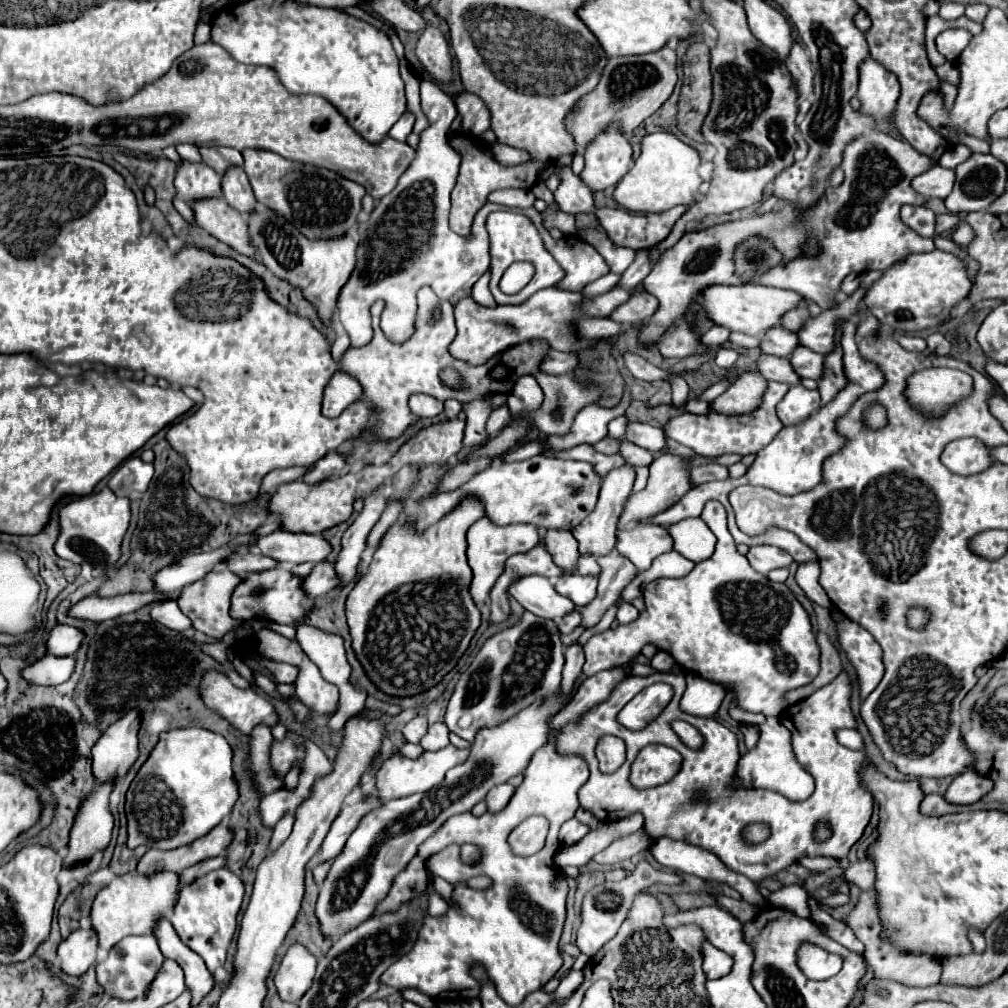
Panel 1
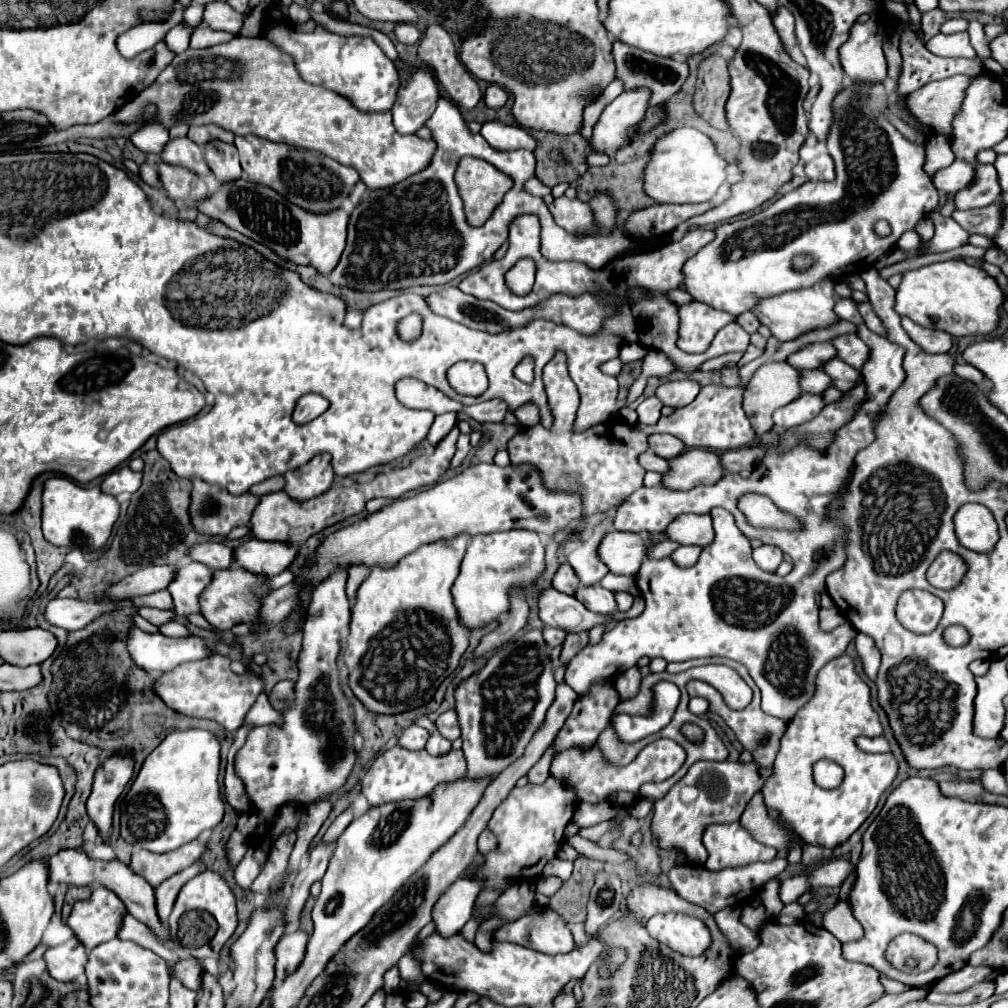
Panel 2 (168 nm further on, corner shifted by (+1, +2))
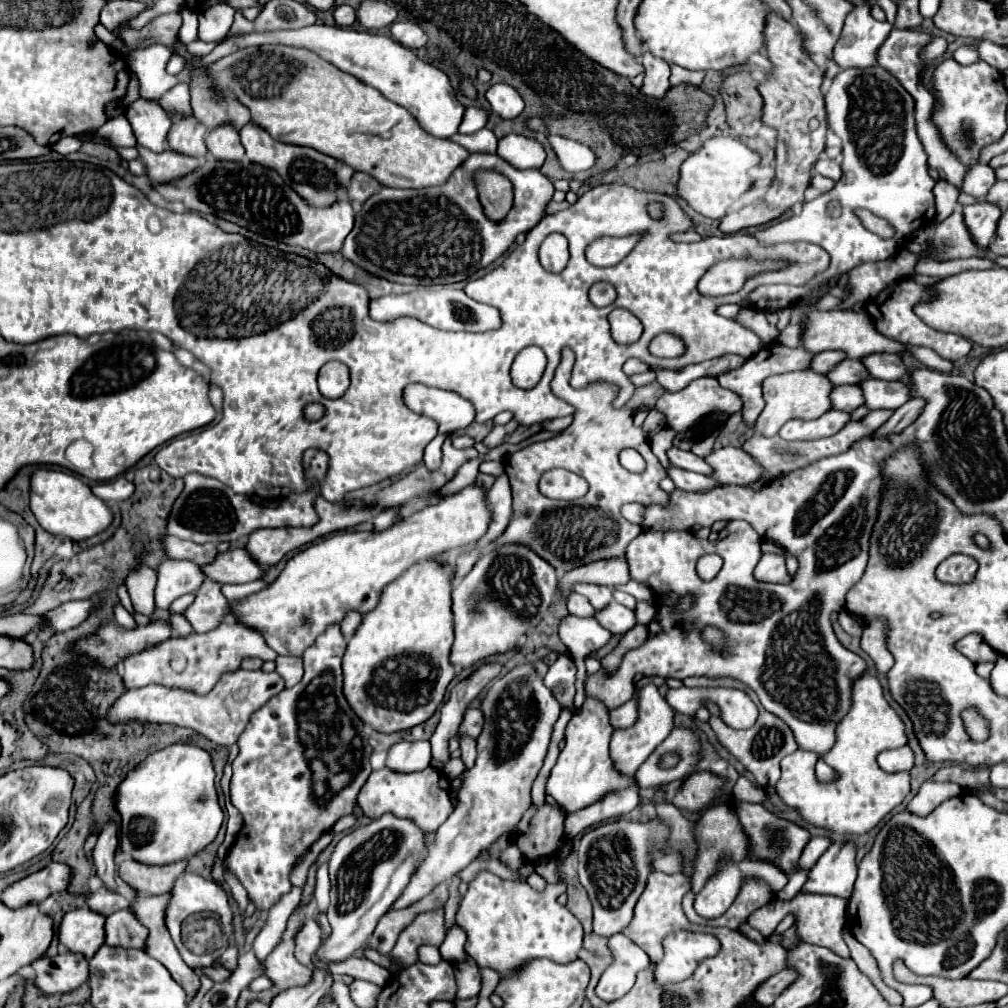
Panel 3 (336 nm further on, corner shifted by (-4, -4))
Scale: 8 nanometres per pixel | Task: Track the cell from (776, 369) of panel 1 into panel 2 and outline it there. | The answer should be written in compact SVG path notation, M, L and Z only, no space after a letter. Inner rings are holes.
M803 371L803 373L805 377L801 377L801 387L805 389L805 393L821 397L829 387L833 387L833 381L825 371Z

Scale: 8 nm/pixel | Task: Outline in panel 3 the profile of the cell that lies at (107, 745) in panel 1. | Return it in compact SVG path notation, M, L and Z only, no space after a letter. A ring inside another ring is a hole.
M106 821L98 833L98 843L94 847L94 863L96 863L96 873L100 875L100 879L110 887L116 889L116 881L114 881L114 873L116 873L116 865L114 865L114 855L118 849L118 831L116 831L116 823L114 821Z

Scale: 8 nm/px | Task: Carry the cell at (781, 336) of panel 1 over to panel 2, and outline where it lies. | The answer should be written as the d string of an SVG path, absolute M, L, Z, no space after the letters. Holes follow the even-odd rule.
M831 343L809 345L797 353L793 353L787 363L797 369L821 369L827 361L837 357L837 349Z

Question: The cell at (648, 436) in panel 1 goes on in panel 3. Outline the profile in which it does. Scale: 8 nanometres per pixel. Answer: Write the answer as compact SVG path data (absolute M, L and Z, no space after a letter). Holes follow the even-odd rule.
M670 447L668 449L668 459L670 459L670 465L686 469L686 471L694 471L694 473L702 473L702 475L712 473L710 465L706 465L706 461L702 457L698 457L698 455L694 455L692 451Z

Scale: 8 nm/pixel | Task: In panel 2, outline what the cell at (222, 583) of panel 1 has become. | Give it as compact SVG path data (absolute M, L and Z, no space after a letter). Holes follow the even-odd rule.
M185 561L175 567L173 581L167 585L167 591L173 597L175 613L187 617L189 613L199 613L199 595L205 585L209 585L211 569L197 561Z

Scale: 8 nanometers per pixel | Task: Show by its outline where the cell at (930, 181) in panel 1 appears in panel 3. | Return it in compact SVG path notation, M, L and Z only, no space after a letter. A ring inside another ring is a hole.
M974 165L966 171L964 175L964 181L962 181L962 187L960 191L962 193L968 193L976 199L982 199L988 195L988 189L994 185L996 177L994 177L994 169L988 167L988 165Z

